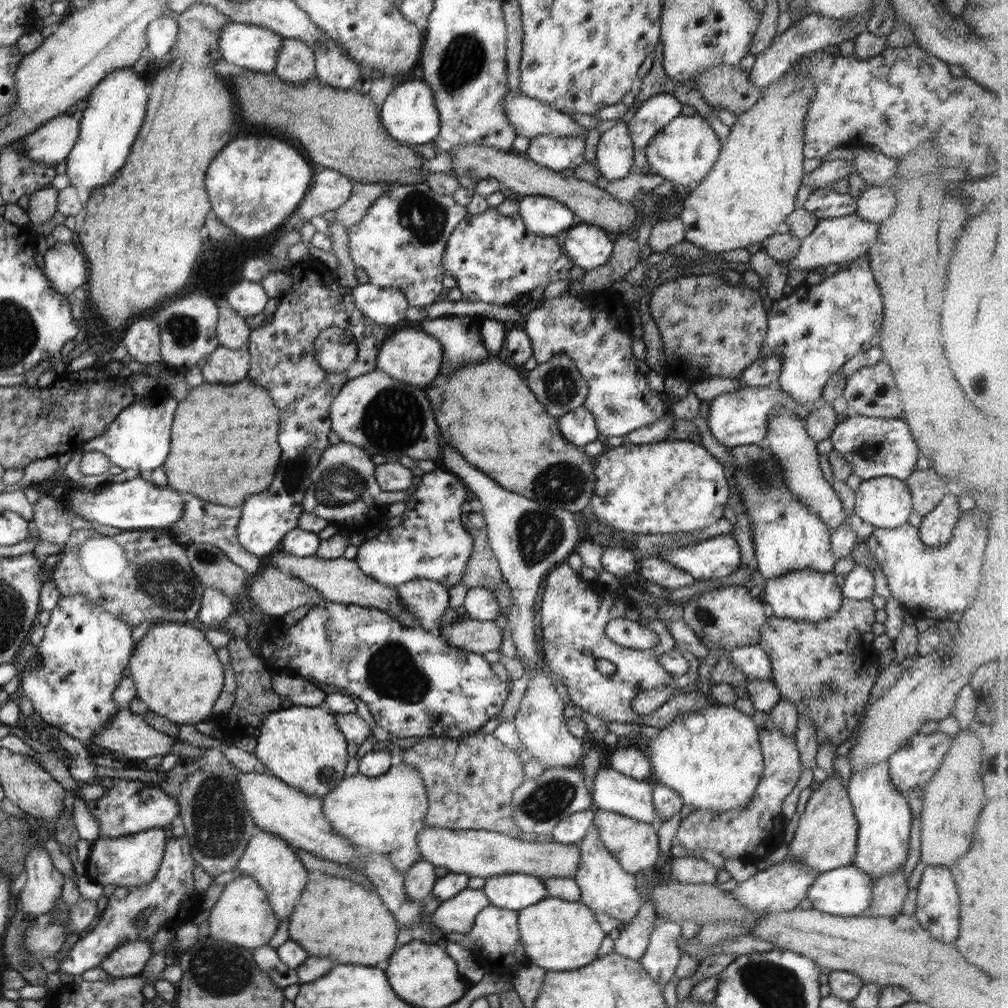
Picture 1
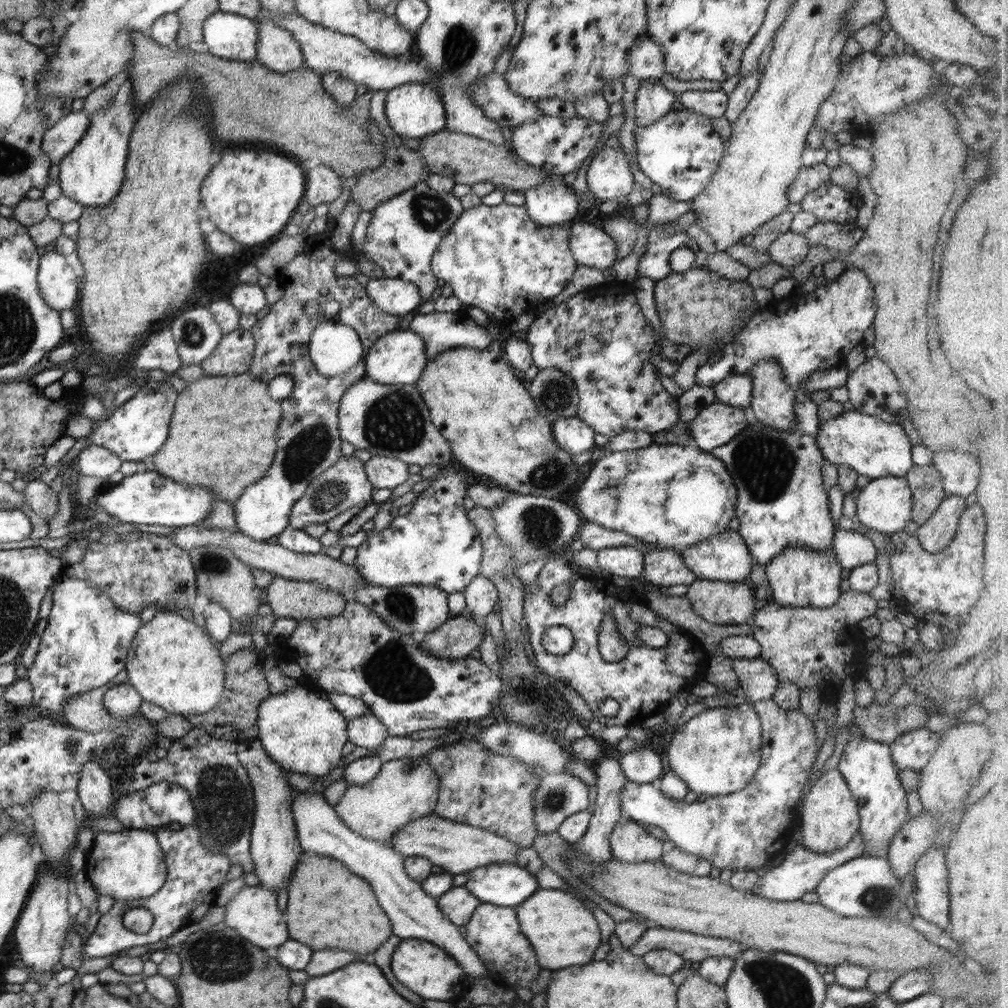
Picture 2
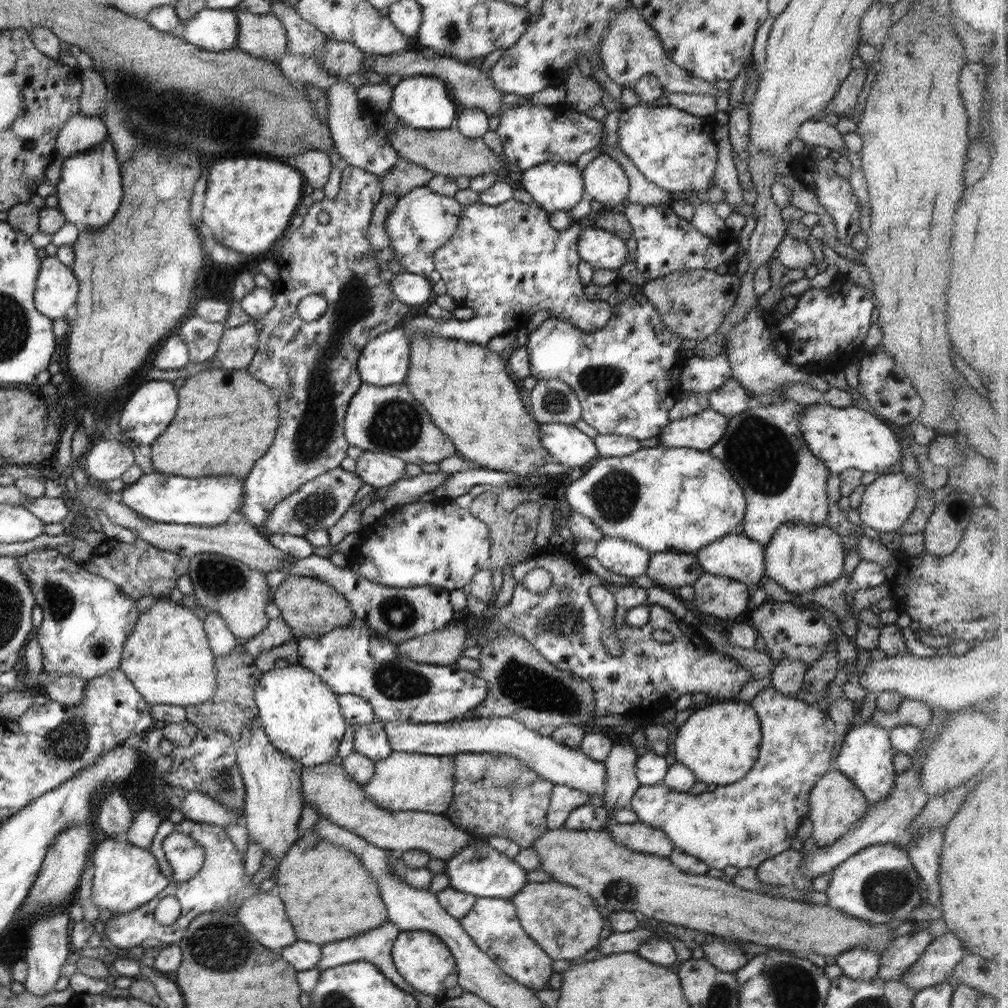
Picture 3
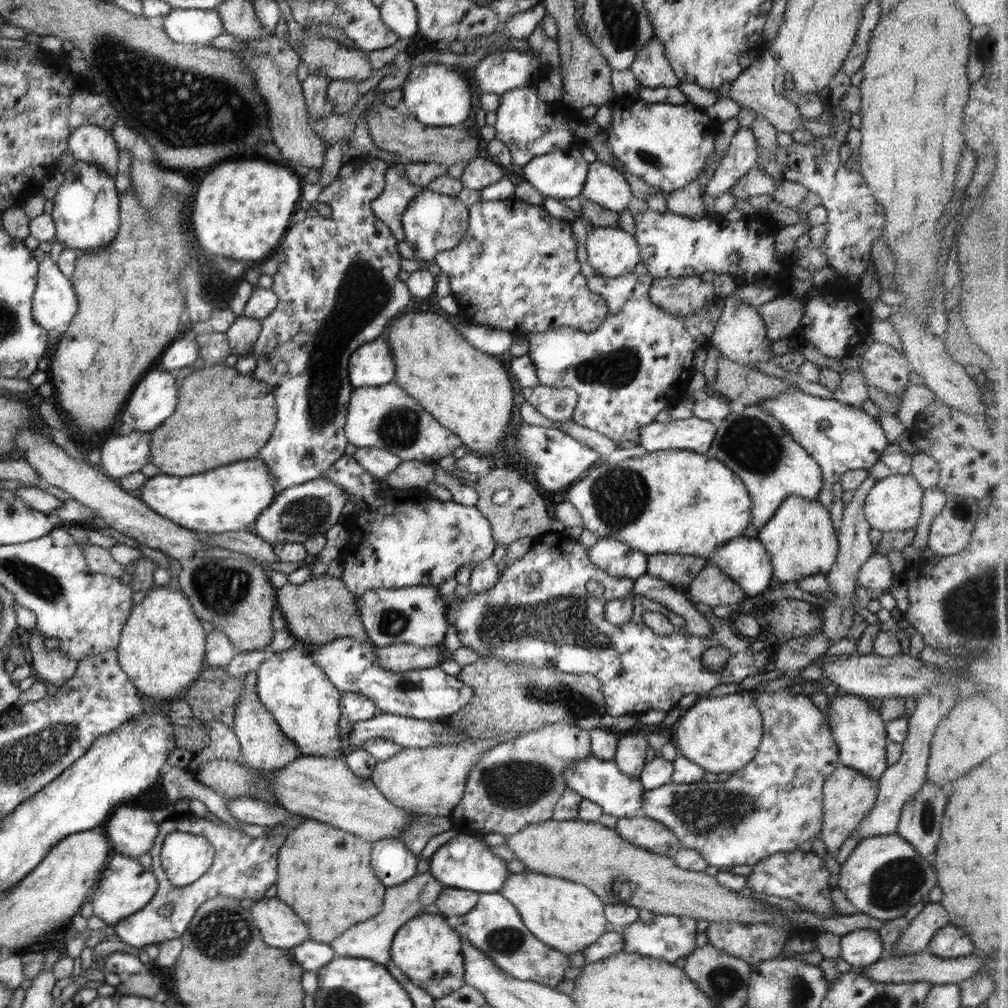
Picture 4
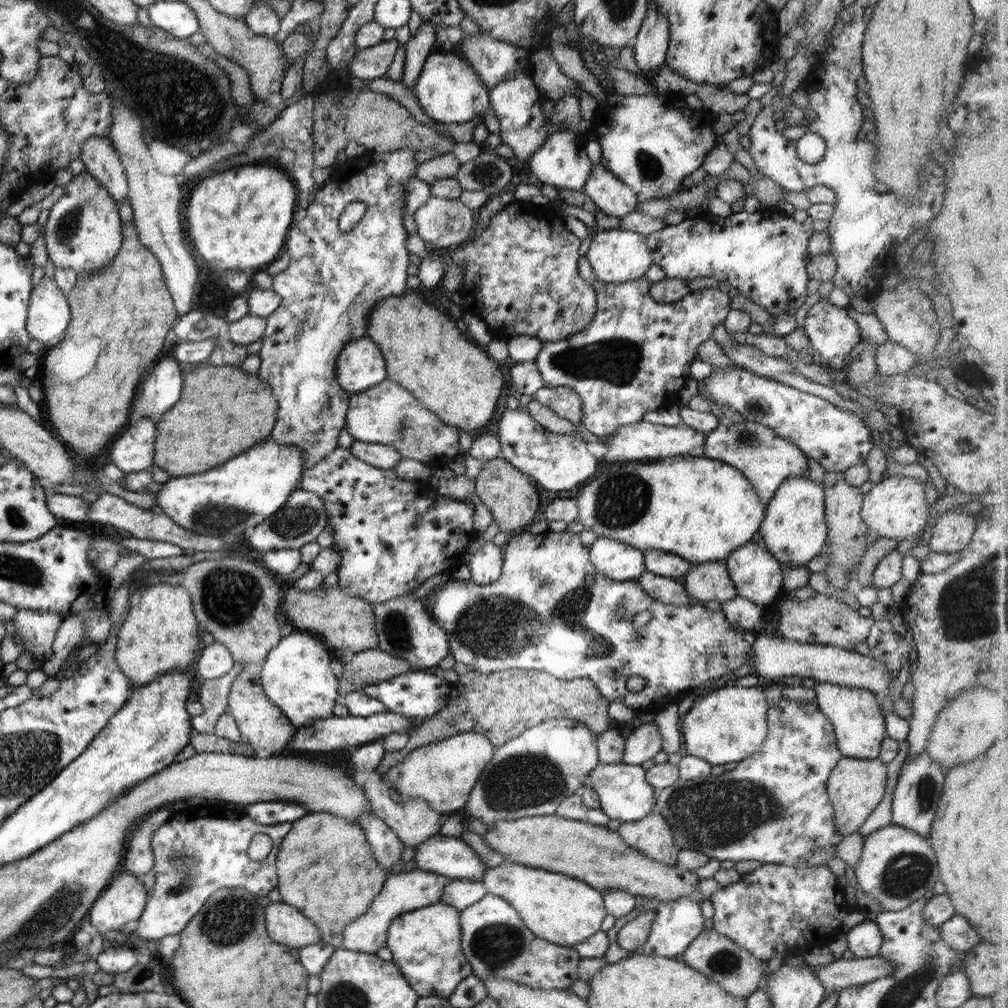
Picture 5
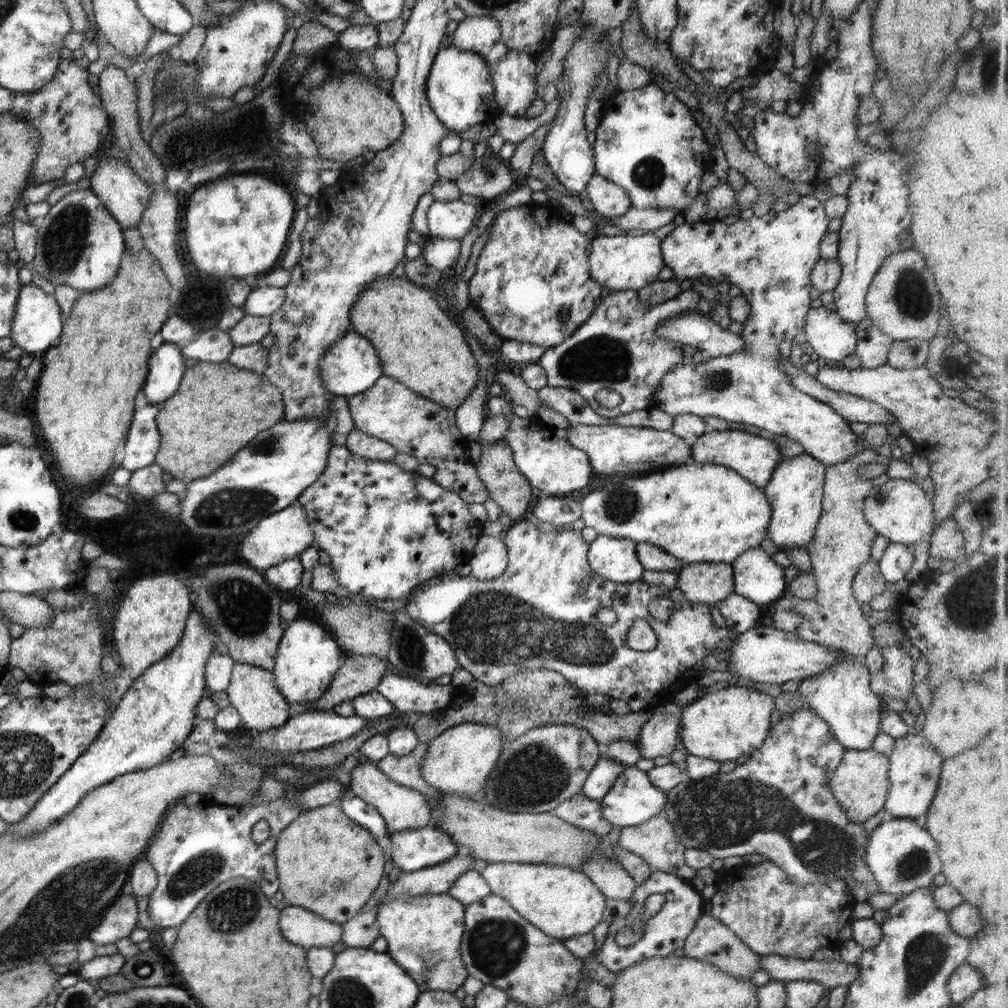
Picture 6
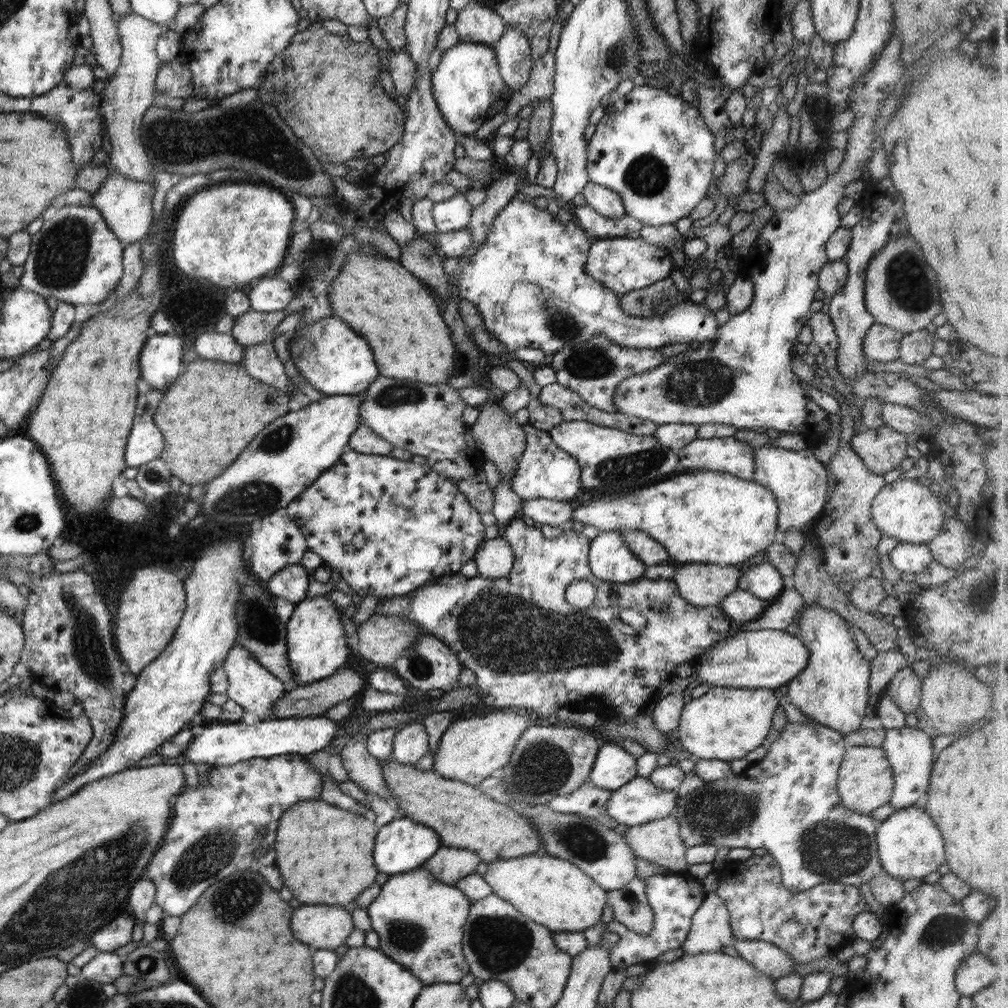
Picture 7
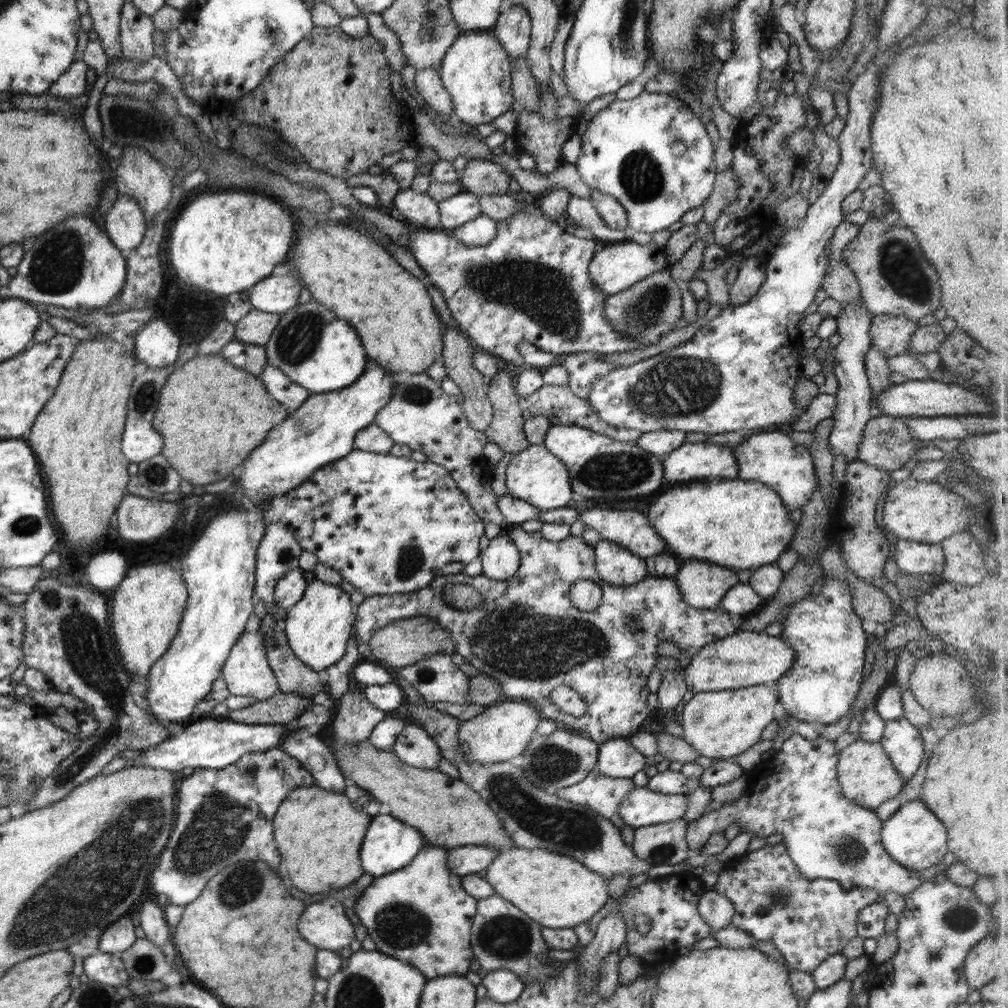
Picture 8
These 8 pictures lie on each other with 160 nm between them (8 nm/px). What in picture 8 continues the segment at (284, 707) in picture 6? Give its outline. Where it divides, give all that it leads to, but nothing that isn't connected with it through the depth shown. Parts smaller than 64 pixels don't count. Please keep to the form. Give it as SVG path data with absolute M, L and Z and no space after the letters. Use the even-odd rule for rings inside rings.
M244 631L231 648L221 668L221 677L226 681L229 693L234 696L251 696L263 701L280 692L275 672L270 668L264 637L260 631Z

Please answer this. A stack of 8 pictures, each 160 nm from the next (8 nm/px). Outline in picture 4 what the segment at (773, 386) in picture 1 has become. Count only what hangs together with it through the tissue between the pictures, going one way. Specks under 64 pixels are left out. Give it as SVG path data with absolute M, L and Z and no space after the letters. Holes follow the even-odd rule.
M692 415L667 423L654 421L642 425L636 441L646 452L685 450L706 454L714 442L716 431L717 423Z

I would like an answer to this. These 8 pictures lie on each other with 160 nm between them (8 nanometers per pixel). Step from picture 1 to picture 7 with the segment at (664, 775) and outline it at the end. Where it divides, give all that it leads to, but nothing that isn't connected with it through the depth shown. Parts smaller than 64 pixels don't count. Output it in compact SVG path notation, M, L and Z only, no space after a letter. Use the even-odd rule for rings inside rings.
M712 687L683 706L676 740L695 759L740 760L766 741L778 706L775 689Z

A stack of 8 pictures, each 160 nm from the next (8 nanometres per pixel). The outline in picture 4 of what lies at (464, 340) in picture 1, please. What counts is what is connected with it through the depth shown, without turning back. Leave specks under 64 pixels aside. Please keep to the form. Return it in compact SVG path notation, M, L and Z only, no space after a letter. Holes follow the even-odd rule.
M514 196L502 201L481 198L471 204L468 224L468 230L454 248L434 257L450 280L452 296L459 302L466 322L513 334L543 333L564 327L589 333L604 322L607 302L591 291L587 278L581 274L571 222L554 218L541 205L526 204Z

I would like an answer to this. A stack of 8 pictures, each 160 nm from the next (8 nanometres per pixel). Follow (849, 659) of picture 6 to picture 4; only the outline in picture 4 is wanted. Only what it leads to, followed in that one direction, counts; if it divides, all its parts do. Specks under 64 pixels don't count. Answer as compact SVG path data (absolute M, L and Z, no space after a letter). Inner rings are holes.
M842 691L834 694L826 713L832 736L837 742L840 763L855 768L878 781L889 765L886 756L889 739L886 736L881 714L868 703L866 698Z

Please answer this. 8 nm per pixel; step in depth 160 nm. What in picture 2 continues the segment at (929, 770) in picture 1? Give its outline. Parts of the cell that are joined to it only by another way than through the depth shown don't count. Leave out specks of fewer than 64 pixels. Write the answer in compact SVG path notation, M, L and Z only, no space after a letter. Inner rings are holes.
M926 727L901 734L888 746L898 770L912 769L920 772L932 754L938 750L940 736Z

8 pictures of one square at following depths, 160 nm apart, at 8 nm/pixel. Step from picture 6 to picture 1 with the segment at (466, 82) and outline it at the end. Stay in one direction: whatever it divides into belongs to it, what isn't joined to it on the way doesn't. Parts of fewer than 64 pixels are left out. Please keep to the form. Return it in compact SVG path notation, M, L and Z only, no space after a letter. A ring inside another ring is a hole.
M411 77L399 80L394 90L388 94L381 105L380 120L390 138L412 146L426 146L440 131L439 112L434 104L432 89L424 81Z

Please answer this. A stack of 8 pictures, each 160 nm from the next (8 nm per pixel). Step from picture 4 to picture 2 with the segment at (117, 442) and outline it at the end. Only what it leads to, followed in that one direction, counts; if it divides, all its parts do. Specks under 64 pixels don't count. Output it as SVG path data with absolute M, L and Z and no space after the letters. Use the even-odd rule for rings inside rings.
M88 445L79 453L78 472L80 475L106 478L121 470L123 460L114 451L104 445Z

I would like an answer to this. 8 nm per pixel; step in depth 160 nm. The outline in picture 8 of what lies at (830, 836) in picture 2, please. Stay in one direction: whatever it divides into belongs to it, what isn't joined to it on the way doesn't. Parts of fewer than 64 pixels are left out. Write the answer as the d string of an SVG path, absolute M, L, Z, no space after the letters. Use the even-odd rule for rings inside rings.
M856 739L849 745L838 755L837 781L847 799L875 811L882 802L902 792L905 778L896 770L880 743Z

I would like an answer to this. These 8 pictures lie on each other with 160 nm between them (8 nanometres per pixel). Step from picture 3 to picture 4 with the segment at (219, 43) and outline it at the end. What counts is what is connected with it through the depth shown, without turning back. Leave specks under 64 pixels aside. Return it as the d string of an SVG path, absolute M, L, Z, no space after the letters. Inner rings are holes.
M176 8L163 19L162 29L182 44L210 46L209 40L224 30L222 19L215 9Z

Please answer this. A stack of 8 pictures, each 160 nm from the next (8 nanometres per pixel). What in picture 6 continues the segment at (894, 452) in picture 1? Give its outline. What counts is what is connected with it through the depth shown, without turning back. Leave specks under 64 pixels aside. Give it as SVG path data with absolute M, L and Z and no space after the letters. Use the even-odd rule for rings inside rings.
M812 194L801 196L799 202L789 205L782 211L771 210L766 215L754 216L748 220L738 219L730 225L711 218L694 223L685 221L661 241L664 266L674 272L673 280L680 283L688 279L693 281L715 279L716 282L735 284L749 302L750 314L738 334L745 342L743 351L727 357L705 357L699 363L690 362L670 369L659 380L653 394L653 404L649 408L663 410L672 417L679 414L698 414L702 417L712 415L723 418L727 422L752 424L769 434L793 438L802 444L806 453L825 465L836 464L865 449L859 435L850 429L849 421L842 418L831 406L798 390L779 361L781 352L778 345L802 332L806 315L812 308L810 290L813 286L809 275L814 265L821 259L820 243L828 233L830 220L823 202Z

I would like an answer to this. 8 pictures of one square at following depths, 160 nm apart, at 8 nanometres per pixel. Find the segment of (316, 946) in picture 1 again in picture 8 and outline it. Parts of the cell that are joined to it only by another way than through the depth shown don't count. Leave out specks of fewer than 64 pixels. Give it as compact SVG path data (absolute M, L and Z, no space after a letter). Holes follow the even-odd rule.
M315 784L290 789L276 811L273 834L278 850L282 854L282 862L286 864L286 872L288 872L292 886L308 894L320 894L344 888L360 878L365 872L361 865L359 848L371 820L372 816L354 808L343 790L329 791Z

